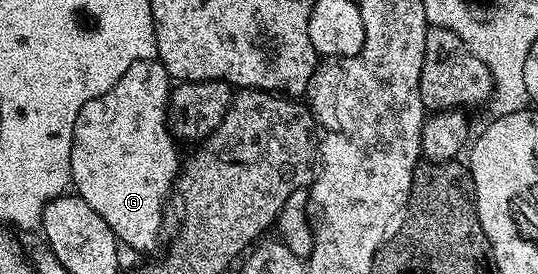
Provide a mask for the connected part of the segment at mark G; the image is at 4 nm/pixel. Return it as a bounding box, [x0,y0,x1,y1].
[70,61,181,253]

